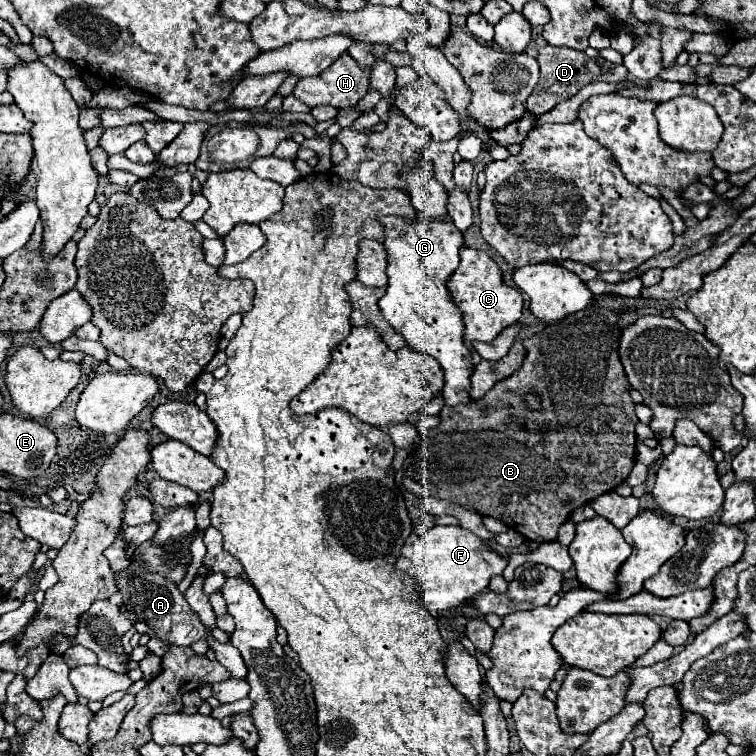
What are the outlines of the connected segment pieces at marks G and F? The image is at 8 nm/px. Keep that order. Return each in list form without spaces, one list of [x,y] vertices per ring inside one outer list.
[[[447,214],[443,220],[435,222],[419,216],[415,226],[405,224],[405,220],[397,216],[381,218],[381,222],[385,224],[383,244],[389,254],[389,286],[385,296],[379,300],[383,318],[403,336],[407,346],[439,360],[445,372],[445,404],[469,404],[469,384],[475,364],[471,362],[471,350],[465,346],[465,324],[461,320],[461,310],[457,310],[457,304],[447,288],[449,276],[453,276],[453,272],[459,268],[459,248],[463,246],[463,236],[453,222],[449,222]]]
[[[433,526],[414,544],[404,544],[401,555],[413,563],[410,575],[417,580],[417,594],[431,616],[439,616],[441,612],[483,592],[489,578],[503,574],[507,566],[507,560],[489,550],[481,538],[459,526]]]

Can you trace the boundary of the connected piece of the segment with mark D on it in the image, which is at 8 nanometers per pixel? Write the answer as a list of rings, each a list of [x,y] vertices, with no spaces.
[[[551,44],[543,46],[539,50],[539,56],[537,56],[537,62],[541,66],[541,78],[537,82],[537,88],[531,92],[529,100],[527,100],[527,110],[533,112],[533,114],[545,114],[549,112],[555,104],[571,98],[573,94],[577,94],[583,86],[587,86],[589,82],[595,82],[595,80],[605,80],[605,82],[621,82],[629,76],[627,68],[623,64],[611,64],[609,62],[609,70],[603,70],[605,68],[605,60],[601,58],[589,58],[585,52],[577,52],[573,48],[555,48]]]

